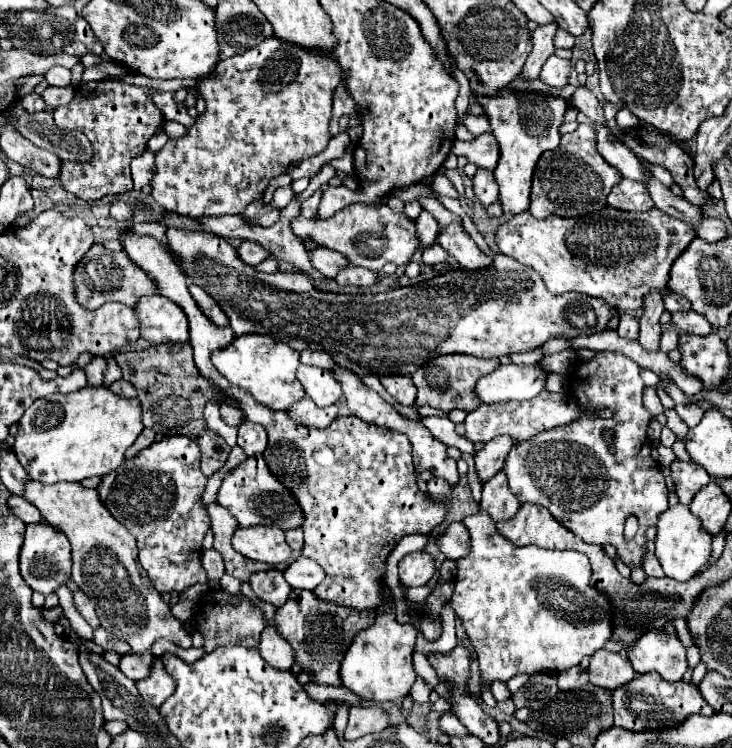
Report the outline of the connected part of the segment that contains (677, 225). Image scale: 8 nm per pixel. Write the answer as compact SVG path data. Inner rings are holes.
M605 206L597 214L589 214L583 218L561 218L547 216L545 220L535 220L530 212L515 215L511 220L502 224L496 232L496 243L505 256L531 266L541 274L549 292L583 292L595 298L605 298L615 310L639 310L643 308L643 298L657 288L665 296L665 284L669 276L669 268L673 260L685 250L685 244L695 238L695 230L691 224L681 220L673 220L665 216L665 212L657 212L651 208L647 212L623 212L611 206Z

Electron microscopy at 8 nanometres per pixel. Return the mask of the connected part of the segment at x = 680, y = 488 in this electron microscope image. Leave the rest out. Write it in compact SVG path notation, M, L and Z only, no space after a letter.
M675 460L671 464L671 478L675 482L681 504L691 504L697 490L701 490L705 484L711 482L705 468L697 466L693 462L681 462L681 460Z

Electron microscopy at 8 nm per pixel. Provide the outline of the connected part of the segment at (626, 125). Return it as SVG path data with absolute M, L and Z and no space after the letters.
M619 108L615 120L617 120L617 124L619 124L621 130L631 130L631 128L639 126L639 120L629 110L625 110L625 108Z

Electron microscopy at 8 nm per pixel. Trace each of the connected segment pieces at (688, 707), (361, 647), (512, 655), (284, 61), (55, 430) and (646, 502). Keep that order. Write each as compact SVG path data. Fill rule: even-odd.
M655 672L637 676L623 688L613 690L613 710L615 710L615 726L629 730L629 732L661 732L667 728L681 726L691 714L713 716L715 710L703 700L697 686L677 682L669 684L661 680Z
M387 602L383 608L377 610L375 624L367 630L361 630L347 648L339 670L341 684L365 700L387 702L405 698L415 682L415 670L411 662L415 638L417 628L411 624L399 624L395 620L393 606Z
M479 510L475 516L469 516L463 520L463 524L467 526L469 534L471 534L471 554L461 558L459 564L459 574L455 578L455 592L451 596L451 606L455 608L455 614L463 620L465 632L471 640L471 646L477 654L479 660L479 670L481 670L481 678L479 678L479 688L483 690L485 686L491 686L495 680L507 682L509 678L517 676L517 674L535 674L541 670L551 670L551 672L563 672L567 668L573 668L581 662L581 658L591 656L595 650L603 648L611 636L613 636L613 604L607 596L603 596L601 592L597 592L597 588L591 586L591 566L585 554L581 552L573 552L573 550L545 550L539 546L515 546L511 540L507 540L505 536L501 536L495 528L495 522L485 514L485 510Z
M271 36L269 40L263 40L257 48L253 48L249 52L243 52L243 54L237 54L237 56L231 56L231 58L223 60L221 64L217 64L215 72L211 72L209 78L197 80L197 92L205 100L205 114L199 114L195 118L195 124L191 128L187 128L187 132L181 138L169 138L169 142L159 152L155 152L157 172L151 180L151 196L165 210L177 212L177 214L189 216L189 218L219 216L219 214L241 214L247 204L251 204L255 200L261 200L263 192L267 190L269 182L275 176L285 174L291 164L301 162L305 158L311 158L311 156L315 156L315 154L319 154L327 148L327 144L331 140L329 120L331 120L333 92L339 86L339 82L341 82L341 70L339 70L339 64L331 56L321 56L321 52L301 52L301 48L293 48L293 44L281 44L281 40L277 40L275 36Z
M87 386L73 394L35 400L17 426L13 452L31 480L43 484L81 482L91 476L105 476L121 466L125 450L143 430L139 400L121 398L103 386Z
M599 352L595 360L579 362L571 378L573 378L573 392L581 400L581 404L589 404L589 408L603 408L603 406L613 408L615 420L579 420L577 424L567 424L565 428L555 428L553 432L543 432L541 436L535 436L533 440L527 440L525 444L511 448L503 468L509 480L511 492L519 498L519 502L527 500L527 502L545 506L567 530L575 532L585 542L597 544L597 546L613 544L623 564L629 566L631 570L641 568L643 556L647 552L645 530L649 526L655 526L659 520L659 514L665 512L669 506L667 506L665 478L661 474L659 464L651 458L651 442L647 438L647 428L653 416L647 412L647 408L641 402L645 384L639 376L639 366L631 358L619 352L617 354ZM603 430L613 432L613 454L611 454L611 446L603 436ZM629 514L637 516L639 532L631 542L625 542L623 524Z

